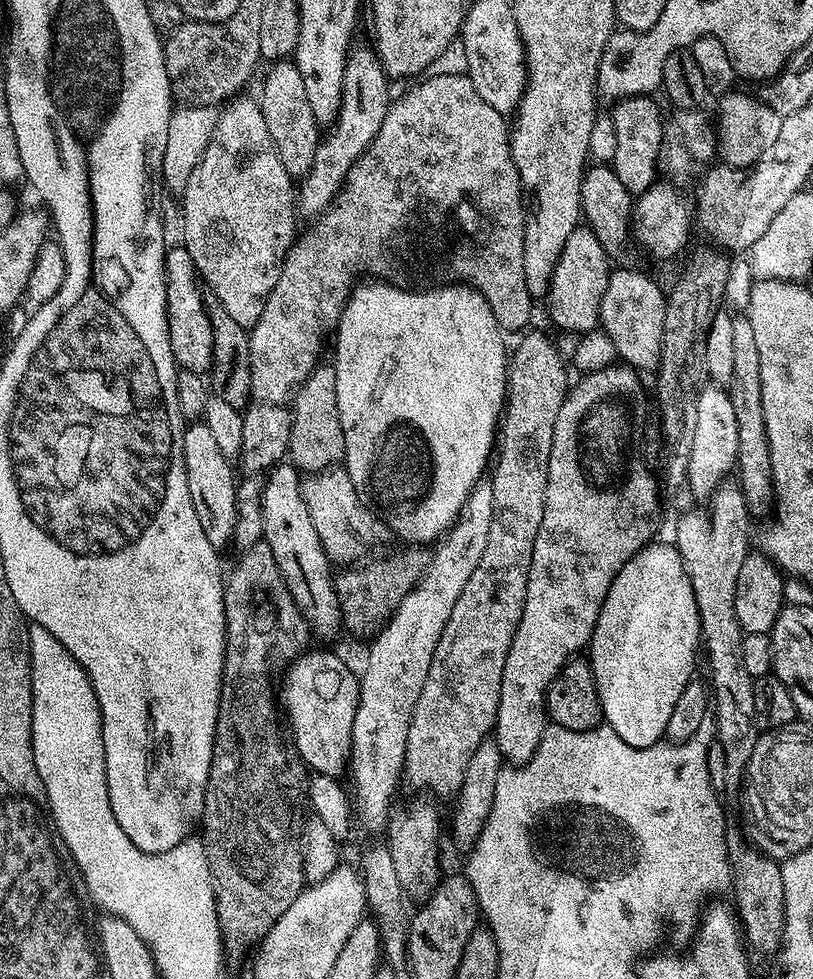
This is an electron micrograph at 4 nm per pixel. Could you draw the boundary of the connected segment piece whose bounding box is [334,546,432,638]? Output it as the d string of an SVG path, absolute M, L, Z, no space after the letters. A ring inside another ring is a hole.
M404 546L401 552L392 552L381 560L371 560L364 562L369 564L345 567L334 576L343 627L349 628L356 636L367 638L375 637L388 623L402 598L406 598L406 594L410 594L424 577L432 561L432 552L424 546Z

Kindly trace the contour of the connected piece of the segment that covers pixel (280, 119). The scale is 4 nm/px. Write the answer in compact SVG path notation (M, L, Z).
M291 59L277 60L269 68L272 69L258 95L262 118L266 118L266 130L270 130L272 145L282 166L286 166L288 176L303 178L314 166L314 154L322 139L322 126L314 118L314 110L310 110L306 86L302 83L302 74L298 74L296 63Z

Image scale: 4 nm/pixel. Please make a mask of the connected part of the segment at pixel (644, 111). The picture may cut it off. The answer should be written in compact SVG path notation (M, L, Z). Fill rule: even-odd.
M648 94L641 96L628 95L625 100L619 101L610 115L614 122L614 131L618 141L614 149L614 158L611 167L614 174L618 174L618 182L626 186L626 190L633 194L647 192L657 183L656 168L661 167L662 153L666 147L664 140L664 120L660 117L660 108L652 101Z

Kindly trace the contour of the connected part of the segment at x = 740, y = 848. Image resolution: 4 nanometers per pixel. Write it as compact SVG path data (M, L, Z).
M729 831L728 863L732 865L731 891L736 892L735 909L742 921L742 932L747 943L760 952L775 953L784 938L784 887L782 867L777 861L765 856L759 848L746 839L745 833Z

